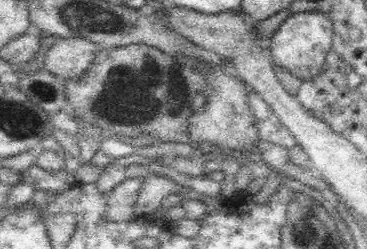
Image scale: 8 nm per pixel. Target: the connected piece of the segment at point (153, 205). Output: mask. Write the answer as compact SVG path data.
M156 174L146 176L132 206L132 216L142 218L146 214L152 214L162 204L162 198L170 196L172 192L180 192L180 188L182 186L170 178L160 178Z

